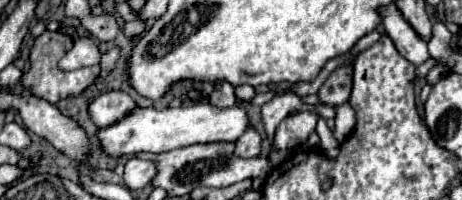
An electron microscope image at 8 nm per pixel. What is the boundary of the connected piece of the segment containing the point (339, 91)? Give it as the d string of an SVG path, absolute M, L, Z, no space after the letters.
M342 66L330 74L330 78L320 88L318 96L324 104L334 106L334 104L346 102L350 98L350 90L352 90L352 68Z

